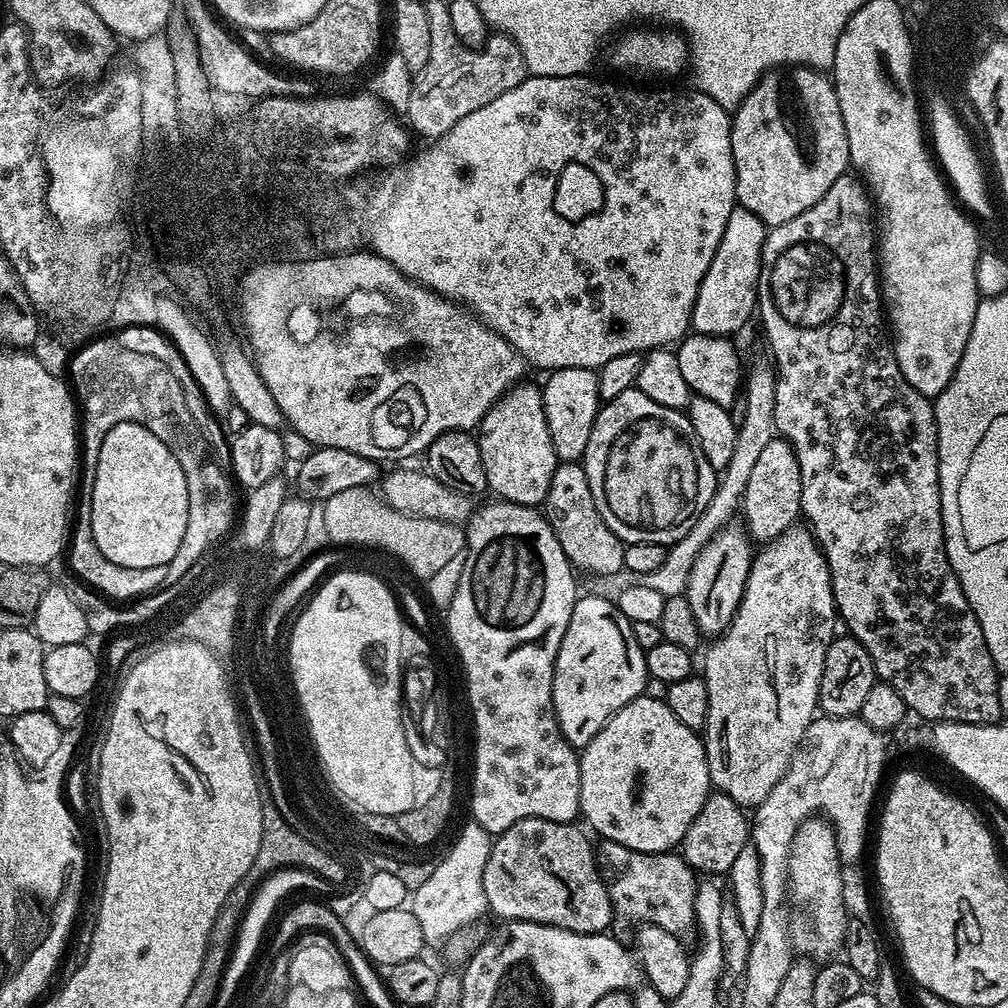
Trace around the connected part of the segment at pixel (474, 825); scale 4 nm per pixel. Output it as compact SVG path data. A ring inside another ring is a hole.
M473 820L467 823L447 856L435 863L430 878L413 891L410 900L412 913L419 920L425 941L430 944L446 942L449 937L465 931L487 913L488 903L482 888L482 874L485 873L494 838L480 823Z

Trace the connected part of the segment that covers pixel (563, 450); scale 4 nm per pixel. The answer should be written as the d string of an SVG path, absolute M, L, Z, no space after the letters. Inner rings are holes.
M557 368L549 371L547 376L542 391L546 426L550 430L554 454L557 461L565 464L583 461L586 442L590 442L590 430L594 430L594 418L600 413L602 403L597 373L590 368Z

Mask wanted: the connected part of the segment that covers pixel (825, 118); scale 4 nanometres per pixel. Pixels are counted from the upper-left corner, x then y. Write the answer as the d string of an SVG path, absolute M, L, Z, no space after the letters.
M781 66L760 77L750 94L731 113L732 129L730 146L736 171L736 199L739 207L758 214L769 229L777 228L790 218L798 218L802 210L810 210L834 186L840 176L849 171L848 139L842 122L842 110L838 110L836 88L831 75L819 68Z

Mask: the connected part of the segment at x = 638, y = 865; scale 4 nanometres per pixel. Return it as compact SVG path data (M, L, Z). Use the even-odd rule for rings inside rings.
M601 843L595 849L596 866L612 899L617 917L640 920L641 925L657 924L662 930L681 938L695 925L695 894L697 873L684 861L683 855L670 852L635 852L626 846Z

